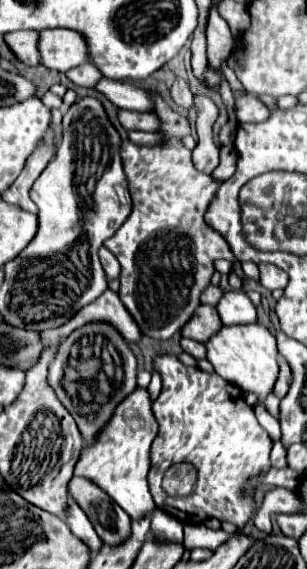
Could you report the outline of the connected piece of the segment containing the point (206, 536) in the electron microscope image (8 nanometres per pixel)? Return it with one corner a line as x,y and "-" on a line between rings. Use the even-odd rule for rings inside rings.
187,524
187,528
185,528
185,548
187,550
193,550
193,548
211,548
211,550
215,550
227,538
229,538
229,534
225,534
223,530
217,530
217,532
207,530
205,524

